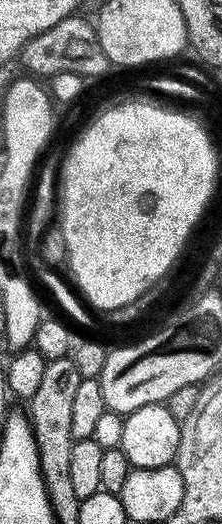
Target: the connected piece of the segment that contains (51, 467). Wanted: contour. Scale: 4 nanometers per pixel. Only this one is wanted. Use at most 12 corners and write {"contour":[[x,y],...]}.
{"contour":[[74,356],[48,360],[29,402],[53,503],[77,502],[70,410],[82,381]]}

